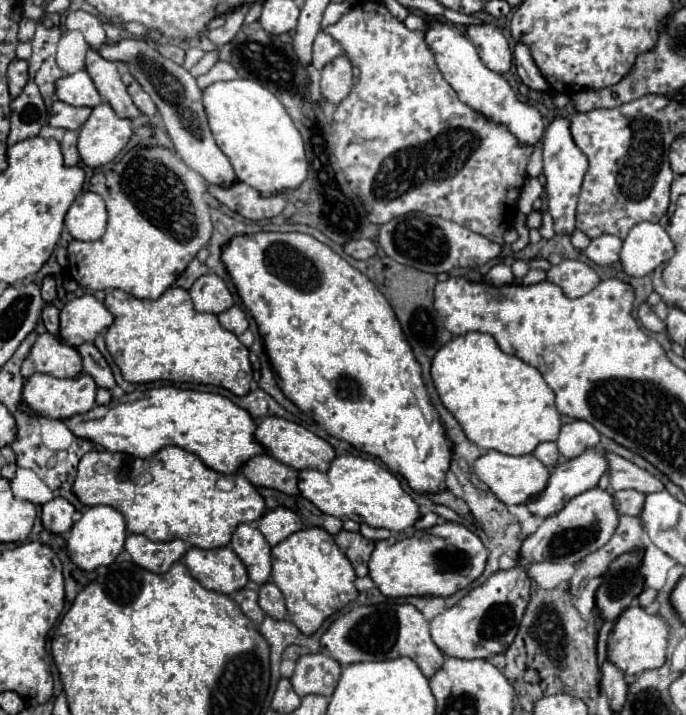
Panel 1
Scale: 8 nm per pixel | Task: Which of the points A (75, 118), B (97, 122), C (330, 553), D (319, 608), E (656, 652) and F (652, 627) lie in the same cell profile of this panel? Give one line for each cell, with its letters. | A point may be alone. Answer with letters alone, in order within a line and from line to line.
A
B
C D
E F

